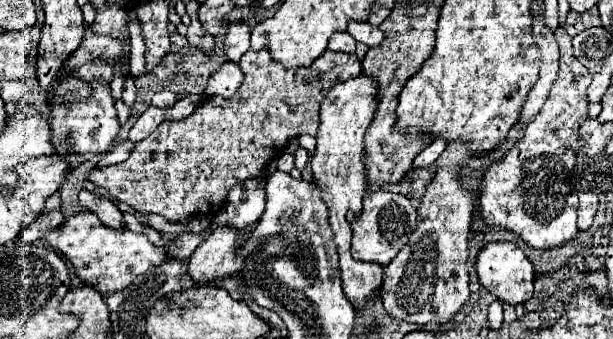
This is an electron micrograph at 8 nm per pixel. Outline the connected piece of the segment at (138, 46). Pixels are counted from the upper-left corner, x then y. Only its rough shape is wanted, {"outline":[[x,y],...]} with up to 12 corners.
{"outline":[[128,23],[130,31],[130,75],[144,75],[144,41],[140,23]]}

